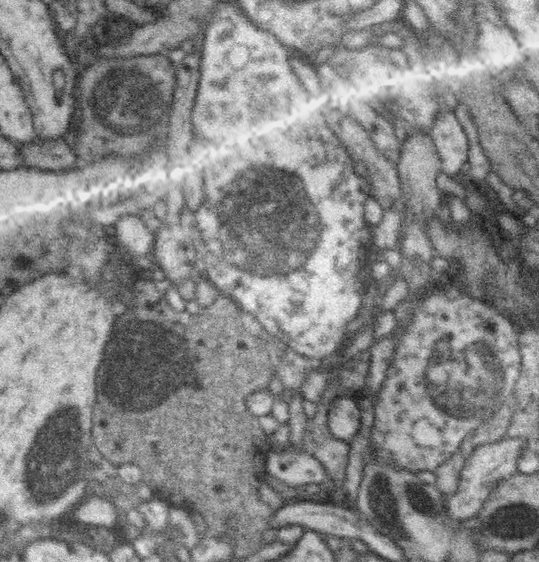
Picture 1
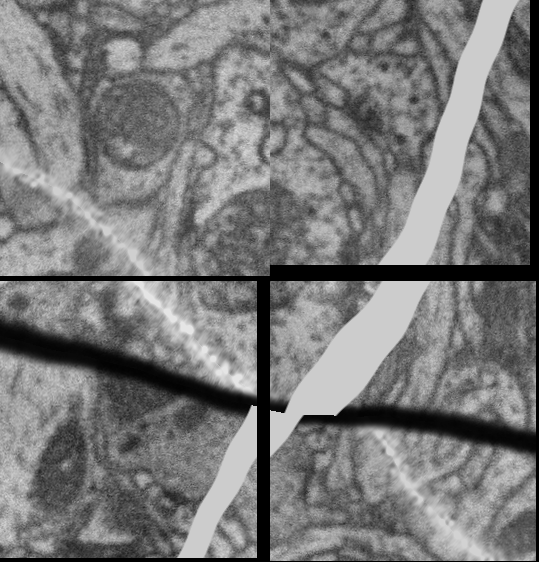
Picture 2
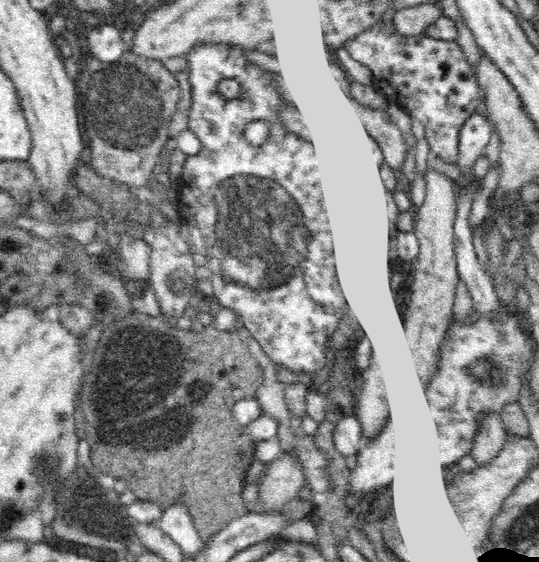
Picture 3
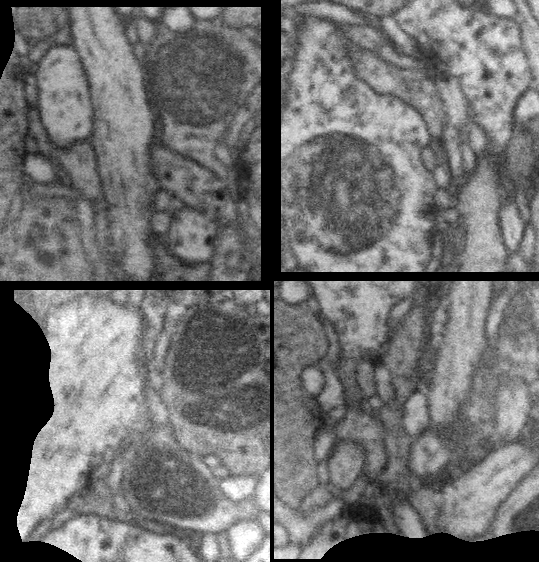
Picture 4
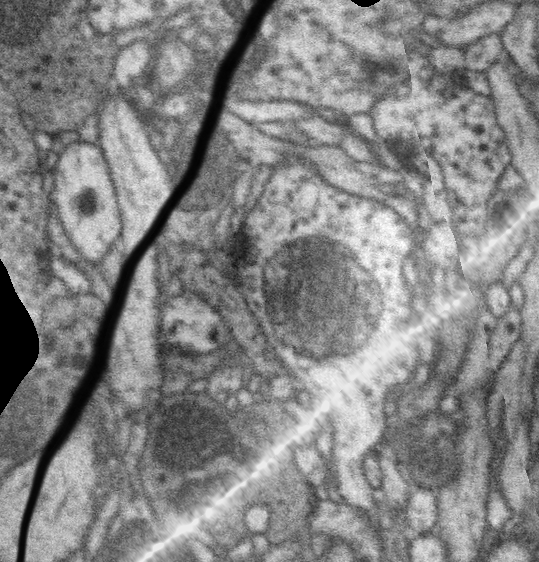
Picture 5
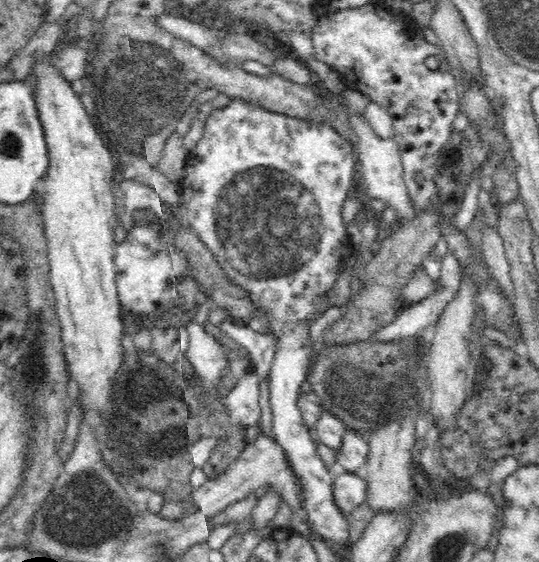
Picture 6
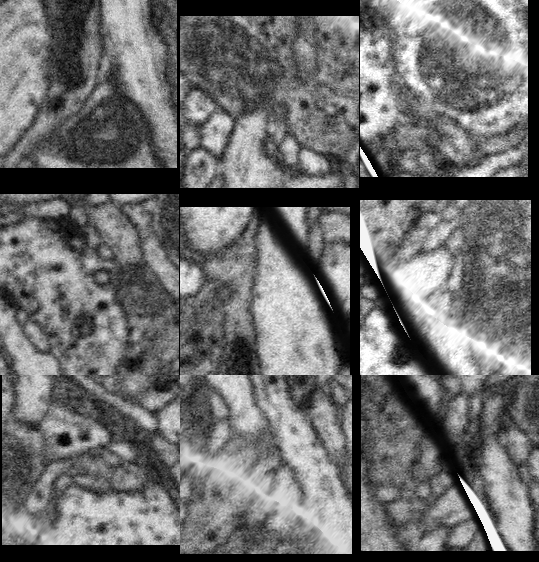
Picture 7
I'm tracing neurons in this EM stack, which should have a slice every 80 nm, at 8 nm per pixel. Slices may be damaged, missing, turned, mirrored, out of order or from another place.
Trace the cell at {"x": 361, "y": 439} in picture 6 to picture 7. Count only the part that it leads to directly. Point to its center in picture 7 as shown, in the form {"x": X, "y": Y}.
{"x": 217, "y": 131}

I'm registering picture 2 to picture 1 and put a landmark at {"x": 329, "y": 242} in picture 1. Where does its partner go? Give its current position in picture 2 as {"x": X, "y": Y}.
{"x": 311, "y": 257}

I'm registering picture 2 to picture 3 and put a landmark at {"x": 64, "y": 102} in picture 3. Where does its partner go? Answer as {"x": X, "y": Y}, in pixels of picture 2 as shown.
{"x": 75, "y": 124}

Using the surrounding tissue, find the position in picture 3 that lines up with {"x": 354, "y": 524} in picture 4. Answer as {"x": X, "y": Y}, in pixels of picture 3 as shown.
{"x": 287, "y": 555}

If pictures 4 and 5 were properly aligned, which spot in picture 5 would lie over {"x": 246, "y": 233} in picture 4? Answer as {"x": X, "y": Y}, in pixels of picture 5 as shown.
{"x": 246, "y": 322}

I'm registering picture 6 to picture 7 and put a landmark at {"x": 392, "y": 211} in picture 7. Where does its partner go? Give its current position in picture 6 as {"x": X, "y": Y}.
{"x": 24, "y": 7}

